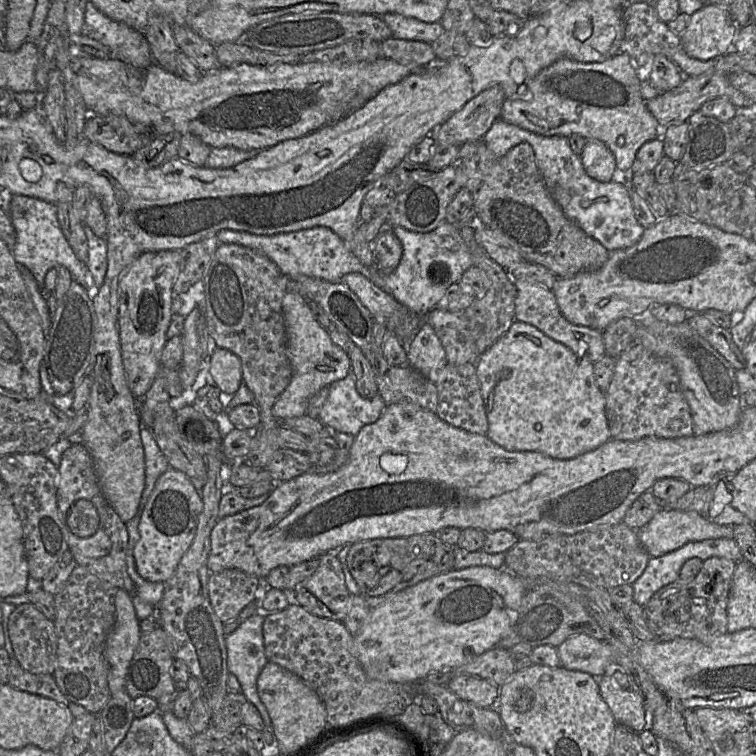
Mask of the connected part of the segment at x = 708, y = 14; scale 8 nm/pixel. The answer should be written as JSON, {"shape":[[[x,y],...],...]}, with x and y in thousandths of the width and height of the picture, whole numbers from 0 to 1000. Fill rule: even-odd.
{"shape":[[[937,4],[913,21],[907,38],[899,45],[901,58],[906,70],[918,78],[948,78],[967,67],[976,38],[963,11]]]}

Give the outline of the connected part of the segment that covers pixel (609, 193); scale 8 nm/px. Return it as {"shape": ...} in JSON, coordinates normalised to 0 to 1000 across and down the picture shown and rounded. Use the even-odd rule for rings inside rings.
{"shape":[[[659,156],[640,179],[639,188],[659,208],[688,189],[700,189],[718,239],[747,286],[806,333],[835,327],[849,313],[853,302],[840,287],[831,239],[792,241],[778,233],[769,206],[757,200],[750,181],[713,179]]]}

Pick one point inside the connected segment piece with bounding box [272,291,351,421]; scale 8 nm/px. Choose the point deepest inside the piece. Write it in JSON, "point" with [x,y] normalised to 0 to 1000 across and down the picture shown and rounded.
{"point":[418,479]}

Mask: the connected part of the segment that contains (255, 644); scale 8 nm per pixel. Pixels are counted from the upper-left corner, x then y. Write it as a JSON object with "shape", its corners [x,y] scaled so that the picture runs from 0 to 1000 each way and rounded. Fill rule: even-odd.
{"shape":[[[343,808],[320,823],[311,835],[299,841],[300,881],[303,890],[311,893],[319,906],[319,915],[344,943],[352,960],[360,960],[353,938],[345,927],[340,914],[340,898],[354,872],[351,866],[347,829],[352,813],[356,811]]]}

